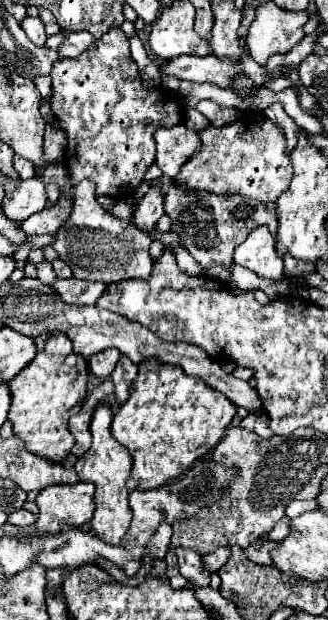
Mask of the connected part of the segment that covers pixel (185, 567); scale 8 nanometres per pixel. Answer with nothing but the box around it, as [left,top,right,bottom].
[174,549,210,587]

